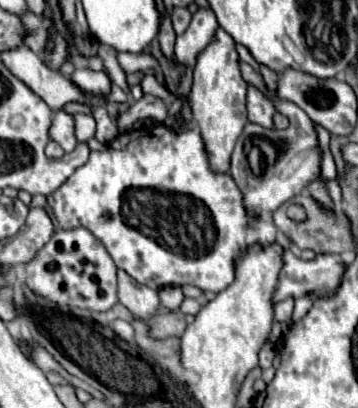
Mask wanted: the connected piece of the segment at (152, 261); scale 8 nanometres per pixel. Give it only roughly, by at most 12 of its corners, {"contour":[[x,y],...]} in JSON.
{"contour":[[119,134],[47,196],[155,290],[217,294],[253,244],[201,134]]}

